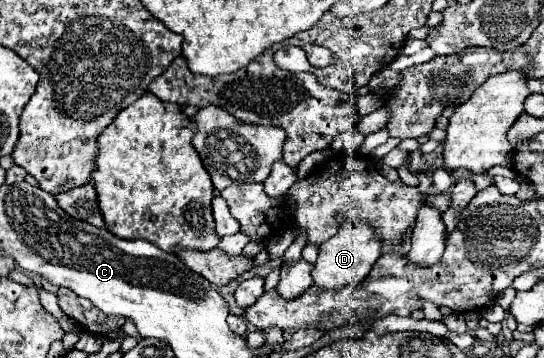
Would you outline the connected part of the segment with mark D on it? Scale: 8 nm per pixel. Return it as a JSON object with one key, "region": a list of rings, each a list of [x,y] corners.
{"region":[[[360,220],[344,222],[340,226],[340,232],[336,236],[332,236],[330,240],[326,240],[326,244],[322,244],[318,250],[320,250],[320,254],[314,264],[312,278],[320,290],[340,290],[350,284],[360,284],[360,280],[364,280],[368,276],[374,262],[382,254],[380,242],[372,234],[372,226],[366,222],[360,222]]]}

